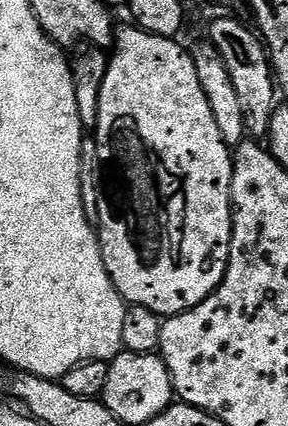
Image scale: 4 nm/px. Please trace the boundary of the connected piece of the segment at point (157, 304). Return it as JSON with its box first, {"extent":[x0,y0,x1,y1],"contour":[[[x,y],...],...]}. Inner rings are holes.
{"extent":[95,26,233,317],"contour":[[[128,26],[116,32],[115,46],[109,55],[107,77],[103,77],[103,89],[99,93],[99,117],[95,138],[101,162],[100,178],[103,180],[103,190],[98,201],[99,221],[95,224],[95,230],[101,240],[101,252],[107,273],[126,304],[151,309],[162,317],[182,315],[203,302],[221,284],[229,264],[229,246],[233,236],[233,156],[219,133],[219,125],[215,125],[215,117],[211,117],[211,105],[207,105],[207,97],[199,85],[192,54],[186,48],[184,51],[177,44],[176,38],[159,37],[147,33],[142,27]]]}

